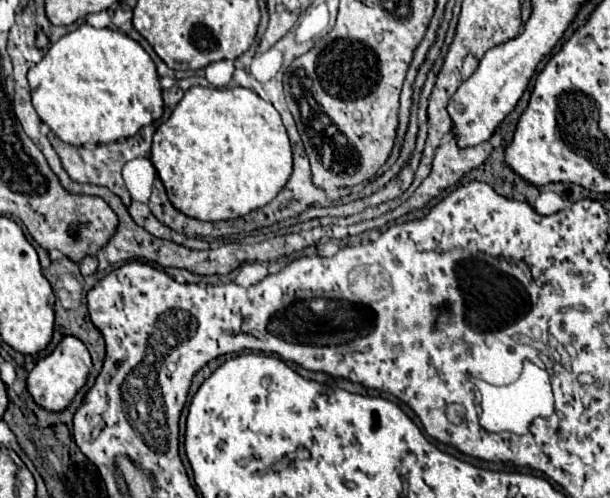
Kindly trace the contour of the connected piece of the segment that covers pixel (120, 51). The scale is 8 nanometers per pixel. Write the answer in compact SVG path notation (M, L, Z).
M82 24L76 30L62 36L44 58L30 68L28 82L32 88L32 104L42 122L68 144L106 144L118 138L134 136L142 126L152 124L162 116L162 88L158 84L158 72L150 54L130 36L110 30Z

